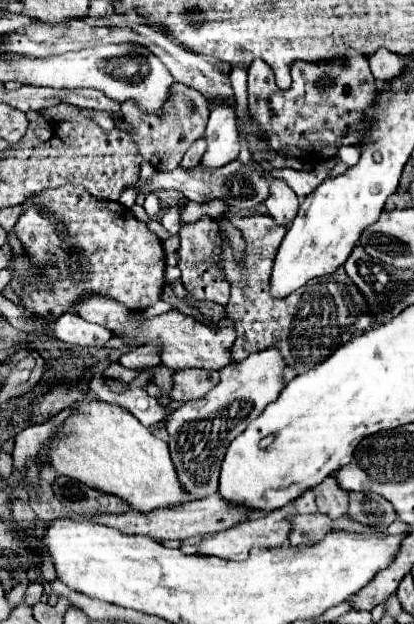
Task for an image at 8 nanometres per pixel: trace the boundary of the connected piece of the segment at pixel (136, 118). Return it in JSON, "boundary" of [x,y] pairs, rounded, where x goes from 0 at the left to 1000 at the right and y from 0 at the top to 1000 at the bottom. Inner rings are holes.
{"boundary":[[[444,135],[420,138],[420,154],[401,167],[401,176],[396,176],[391,189],[348,183],[324,163],[300,163],[295,167],[295,183],[300,183],[304,196],[319,202],[314,218],[333,231],[333,237],[343,244],[343,253],[357,263],[367,263],[372,269],[391,269],[391,272],[420,272],[435,263],[449,240],[473,224],[493,221],[502,179],[507,179],[502,176],[502,160],[488,151],[478,151],[473,144],[464,144]]]}

